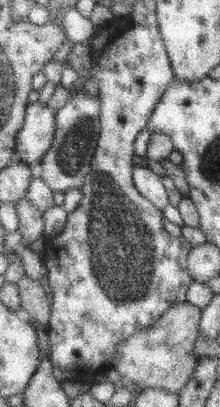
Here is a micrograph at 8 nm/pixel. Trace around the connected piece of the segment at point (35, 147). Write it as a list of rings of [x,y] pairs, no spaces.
[[[38,101],[28,108],[26,124],[16,146],[19,155],[17,161],[41,168],[45,157],[55,146],[58,115],[57,110]]]

